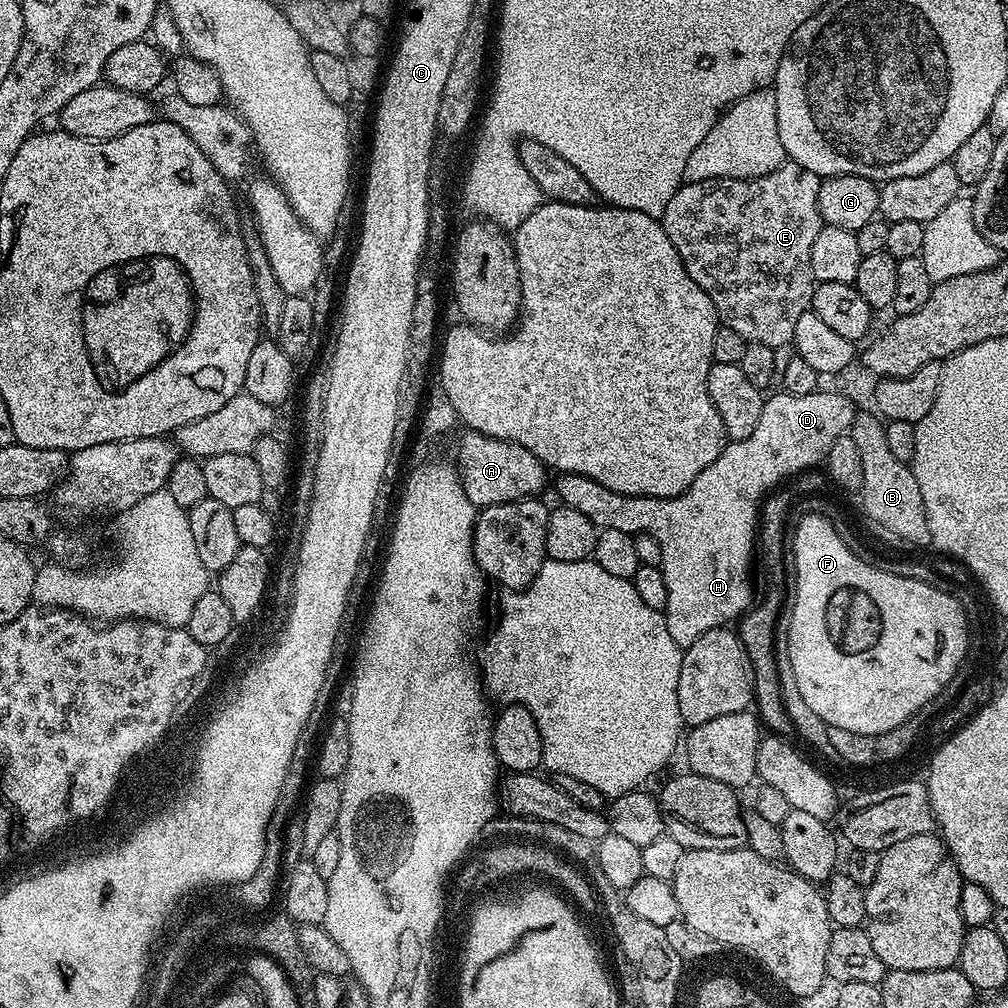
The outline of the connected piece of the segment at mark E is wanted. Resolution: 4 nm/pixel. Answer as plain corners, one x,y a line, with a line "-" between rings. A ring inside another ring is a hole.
785,162
778,170
753,180
714,178
693,184
685,182
674,198
666,202
662,217
666,238
674,242
674,250
678,250
686,266
686,274
706,290
723,327
738,330
746,341
774,349
792,344
798,318
811,309
814,281
810,270
810,250
822,227
818,210
820,182
821,177
810,170

